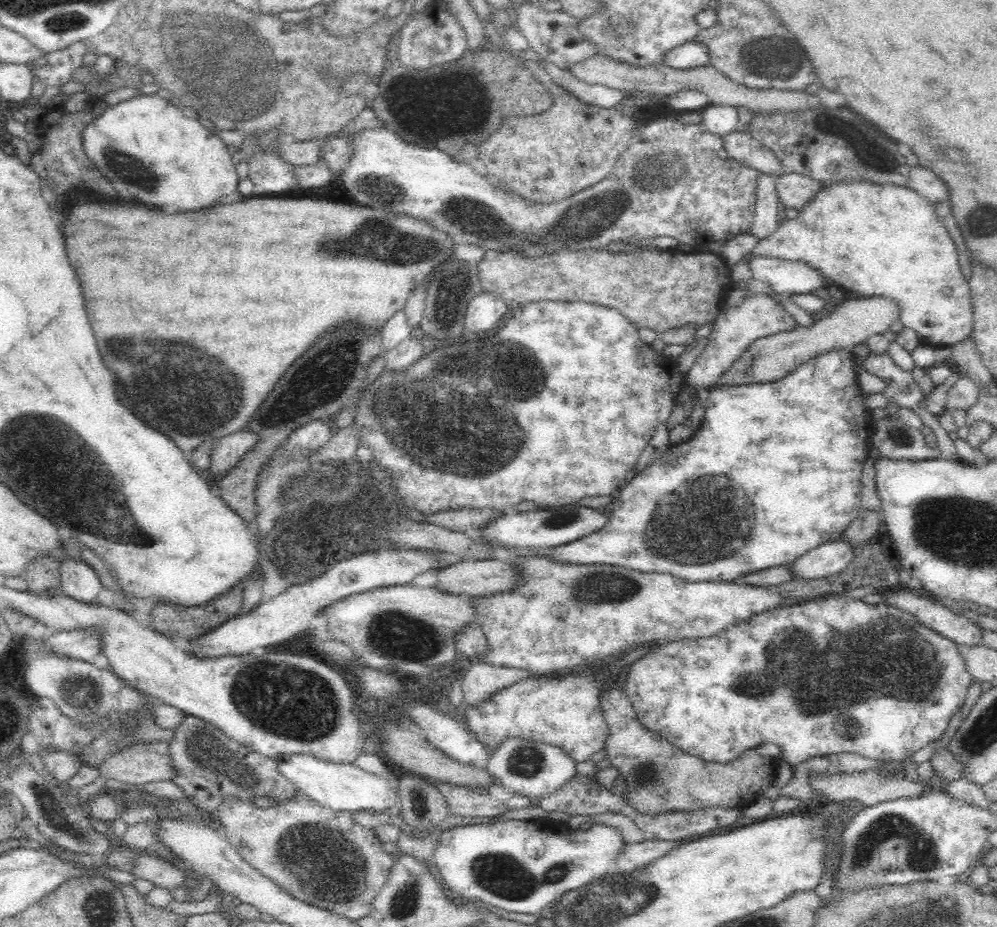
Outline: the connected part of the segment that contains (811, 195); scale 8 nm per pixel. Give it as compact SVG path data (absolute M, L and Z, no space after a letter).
M792 171L789 174L782 175L777 179L776 188L780 195L781 207L794 209L798 213L804 208L808 208L818 193L829 189L831 184L820 180L814 180L810 176Z

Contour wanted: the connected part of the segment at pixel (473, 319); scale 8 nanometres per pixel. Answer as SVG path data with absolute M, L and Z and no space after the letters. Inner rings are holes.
M482 291L468 305L465 314L466 330L470 334L486 334L492 330L500 320L509 316L511 308L506 301L497 297L495 294Z

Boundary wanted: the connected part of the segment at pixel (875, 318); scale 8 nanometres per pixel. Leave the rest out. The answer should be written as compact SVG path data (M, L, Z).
M847 295L843 303L839 303L836 309L830 313L818 315L811 327L798 327L796 331L781 332L755 340L745 350L722 376L718 376L713 384L692 384L687 379L687 373L682 376L682 387L688 388L688 398L673 408L671 415L667 418L670 429L677 423L683 423L689 418L696 404L702 404L710 391L721 390L722 387L740 387L742 385L763 383L776 380L786 376L788 370L794 368L798 362L806 361L807 358L814 357L816 353L823 352L824 348L852 348L857 343L866 342L868 336L872 334L884 333L889 325L897 322L897 308L890 299L873 296L849 296Z

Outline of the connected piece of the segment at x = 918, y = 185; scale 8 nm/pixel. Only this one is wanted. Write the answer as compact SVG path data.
M916 165L910 168L907 186L933 204L937 201L946 201L948 198L948 189L942 179L924 166Z

